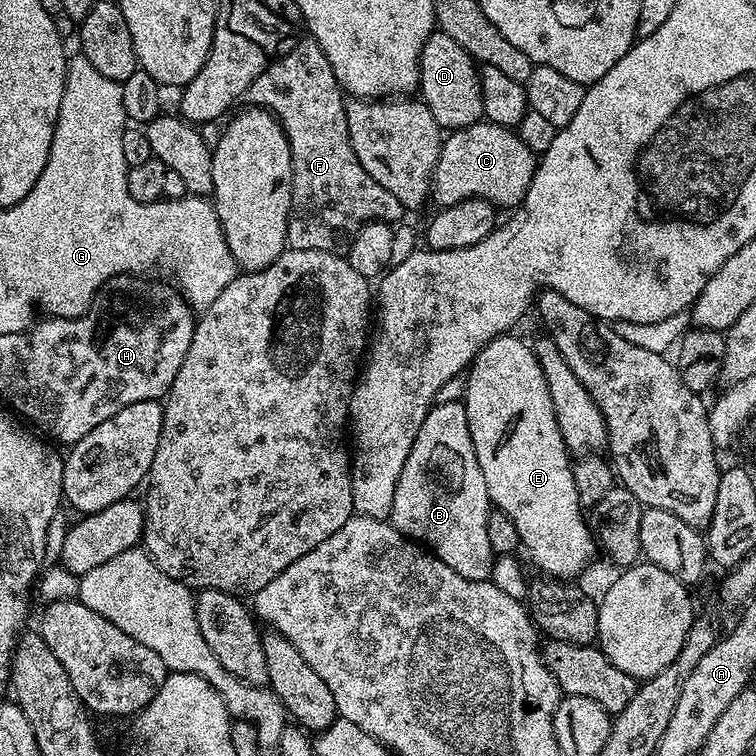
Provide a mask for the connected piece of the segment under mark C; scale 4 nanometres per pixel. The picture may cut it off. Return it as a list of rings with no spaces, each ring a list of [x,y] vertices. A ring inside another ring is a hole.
[[[481,122],[449,131],[443,137],[440,157],[432,175],[431,199],[437,200],[440,208],[449,208],[461,204],[464,200],[477,199],[489,200],[501,209],[515,210],[524,203],[524,195],[528,193],[528,188],[536,174],[537,163],[537,153],[532,152],[530,146],[526,146],[526,142],[522,142],[522,138],[513,129]]]

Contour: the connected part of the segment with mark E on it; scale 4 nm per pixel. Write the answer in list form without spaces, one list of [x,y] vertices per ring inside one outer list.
[[[516,334],[495,336],[472,359],[467,369],[468,385],[464,388],[462,403],[470,422],[470,438],[474,442],[474,454],[486,478],[488,499],[499,511],[514,522],[521,545],[532,555],[532,560],[548,578],[576,578],[588,564],[588,559],[598,552],[594,533],[581,507],[578,490],[575,489],[573,461],[558,430],[558,418],[554,414],[554,402],[550,398],[550,386],[542,374],[533,345],[519,340]]]

